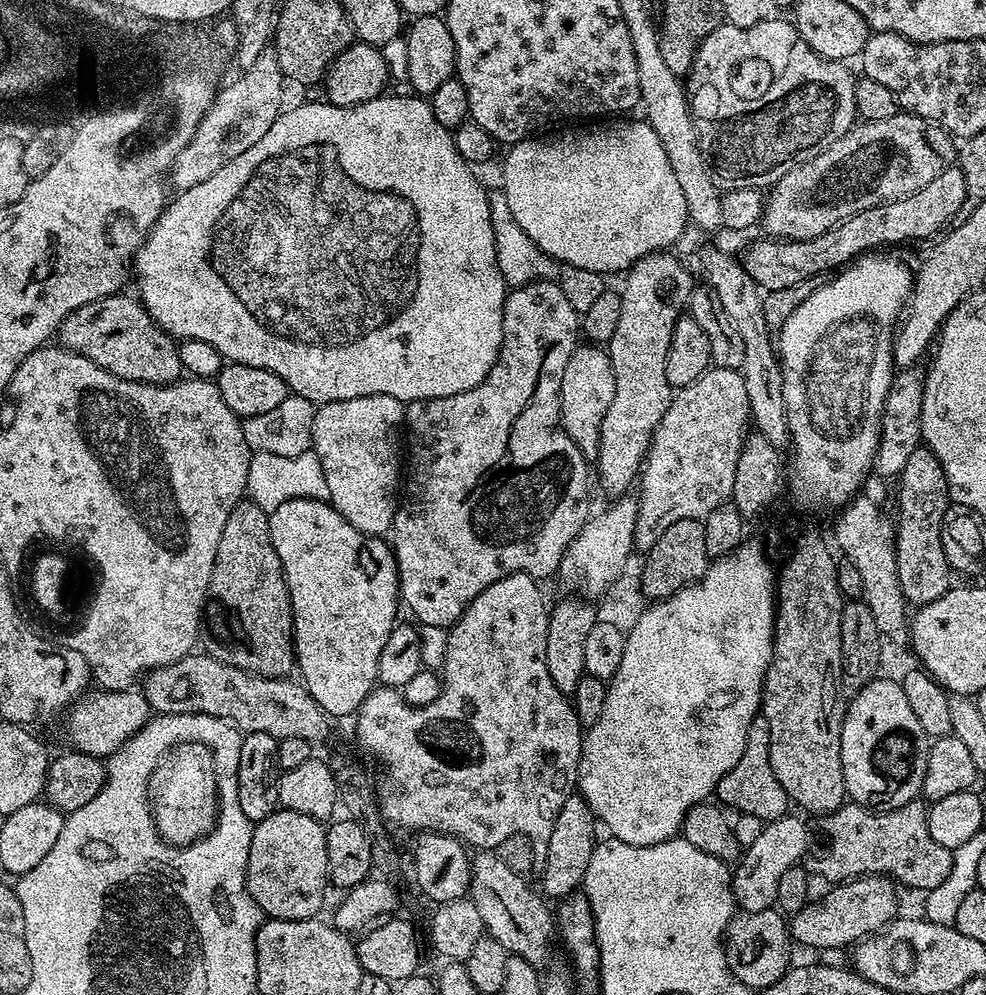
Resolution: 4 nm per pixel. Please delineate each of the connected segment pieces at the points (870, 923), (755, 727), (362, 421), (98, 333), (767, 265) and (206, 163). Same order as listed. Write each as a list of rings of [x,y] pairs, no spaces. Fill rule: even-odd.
[[[861,876],[856,880],[843,881],[835,885],[822,900],[822,902],[809,901],[802,910],[791,913],[790,936],[797,945],[812,948],[814,952],[826,949],[845,949],[859,943],[867,936],[880,931],[885,925],[892,922],[897,915],[898,898],[895,883],[886,876]]]
[[[763,714],[754,718],[746,738],[746,750],[742,750],[738,766],[721,778],[714,796],[725,809],[737,808],[737,813],[765,822],[776,820],[789,811],[790,801],[786,790],[782,790],[782,782],[774,778],[774,766],[770,766],[770,722],[766,722]]]
[[[378,394],[321,404],[316,410],[311,451],[316,453],[318,462],[322,462],[322,474],[326,474],[326,486],[330,486],[328,500],[338,510],[338,514],[350,522],[350,526],[368,536],[383,537],[394,522],[398,489],[402,484],[402,425],[405,407],[405,401]]]
[[[117,294],[98,298],[94,302],[86,302],[86,306],[78,306],[60,324],[58,333],[59,347],[90,358],[102,370],[110,370],[118,378],[126,378],[143,384],[172,384],[175,380],[181,379],[182,369],[180,367],[180,349],[177,341],[168,332],[163,332],[156,324],[156,320],[143,303],[135,295],[124,296]]]
[[[949,166],[940,171],[934,182],[922,186],[922,190],[901,200],[862,210],[862,214],[846,218],[838,226],[826,230],[826,234],[818,234],[818,238],[756,240],[749,246],[748,253],[742,256],[742,263],[746,274],[750,274],[765,293],[786,290],[786,286],[798,286],[798,282],[803,280],[820,278],[833,270],[839,270],[866,252],[887,249],[887,244],[904,244],[907,240],[924,240],[932,235],[935,237],[965,211],[964,204],[968,203],[966,178],[962,178],[962,170],[959,166]]]
[[[270,46],[258,54],[254,66],[243,69],[237,80],[232,80],[228,85],[217,91],[212,99],[212,105],[207,114],[202,118],[194,138],[182,150],[170,173],[170,184],[173,189],[183,190],[190,186],[198,186],[210,178],[210,174],[218,174],[226,162],[238,158],[245,150],[250,150],[270,126],[280,117],[284,100],[284,84],[286,77],[282,66],[278,66],[275,47]]]

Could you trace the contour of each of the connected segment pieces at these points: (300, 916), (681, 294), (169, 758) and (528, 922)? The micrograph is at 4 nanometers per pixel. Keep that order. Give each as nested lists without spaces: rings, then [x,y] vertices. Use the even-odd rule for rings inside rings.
[[[277,810],[255,821],[250,858],[244,875],[248,893],[265,917],[274,920],[311,920],[321,915],[324,891],[330,888],[326,862],[326,828],[306,814]]]
[[[665,250],[663,252],[651,252],[650,255],[644,256],[633,264],[631,268],[627,269],[626,275],[623,277],[624,288],[620,292],[620,301],[622,302],[622,315],[618,318],[618,327],[614,330],[614,338],[610,338],[606,345],[606,351],[610,362],[614,366],[614,402],[610,402],[610,410],[606,410],[606,418],[602,420],[602,430],[600,431],[600,441],[598,442],[598,454],[594,461],[594,468],[600,471],[600,488],[608,495],[608,498],[619,498],[629,491],[628,487],[633,487],[637,481],[638,475],[644,466],[644,457],[648,455],[648,447],[652,444],[652,435],[658,426],[658,422],[662,422],[662,414],[666,414],[666,410],[670,406],[674,395],[674,389],[669,384],[666,378],[666,354],[670,350],[670,342],[674,334],[674,326],[680,320],[682,313],[685,311],[689,298],[692,296],[694,281],[692,276],[688,273],[688,268],[676,256],[671,256],[671,251]]]
[[[188,742],[176,744],[169,752],[165,752],[164,759],[156,765],[148,783],[148,792],[172,792],[172,796],[148,796],[148,803],[160,837],[168,844],[177,846],[187,846],[207,836],[216,825],[218,811],[212,749],[207,743],[196,744],[193,748],[190,745]],[[160,784],[164,784],[164,788],[160,788]]]
[[[495,851],[475,853],[472,856],[472,881],[468,896],[478,906],[487,935],[498,938],[509,954],[522,958],[534,966],[548,956],[548,939],[557,935],[553,909],[539,891],[527,884],[521,873],[510,870]]]

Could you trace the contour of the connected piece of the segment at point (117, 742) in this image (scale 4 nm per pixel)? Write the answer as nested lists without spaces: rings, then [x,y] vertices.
[[[140,690],[89,691],[67,709],[66,715],[63,717],[64,732],[68,735],[69,742],[72,743],[69,745],[77,752],[85,752],[101,758],[113,756],[134,733],[142,730],[142,726],[147,724],[149,719],[150,709],[143,691]]]

